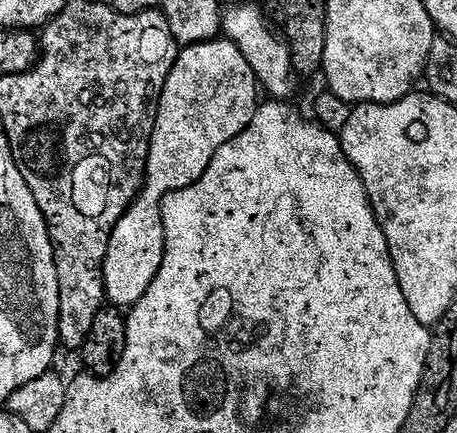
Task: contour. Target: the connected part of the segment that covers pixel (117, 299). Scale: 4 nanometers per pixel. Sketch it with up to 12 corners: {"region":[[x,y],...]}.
{"region":[[225,36],[183,45],[146,177],[103,262],[132,308],[166,255],[162,205],[256,116],[260,83]]}

